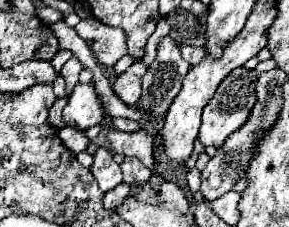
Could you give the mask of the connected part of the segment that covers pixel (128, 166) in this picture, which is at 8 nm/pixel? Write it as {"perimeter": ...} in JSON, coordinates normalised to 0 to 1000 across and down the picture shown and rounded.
{"perimeter":[[[429,696],[415,740],[429,767],[429,802],[443,811],[498,811],[526,775],[526,758],[478,696]]]}

